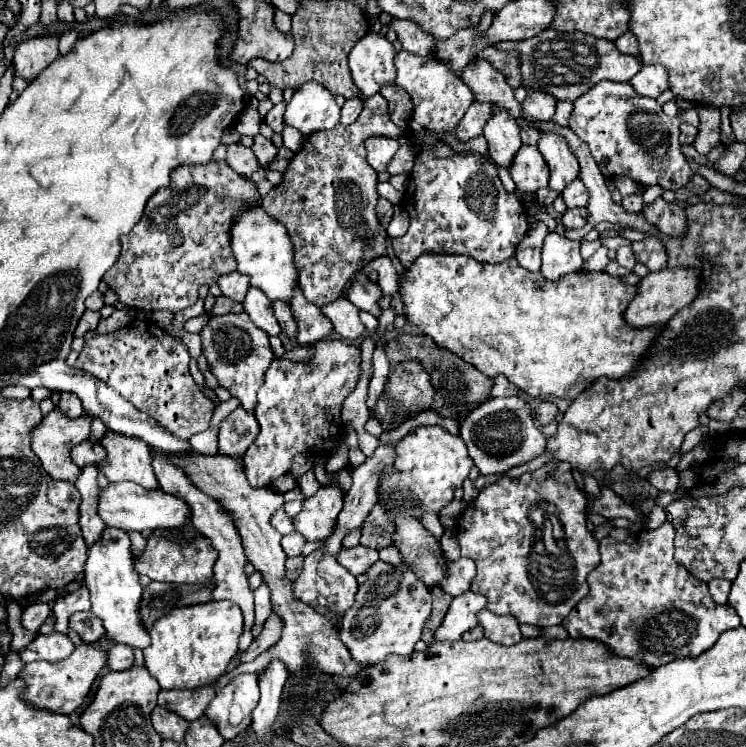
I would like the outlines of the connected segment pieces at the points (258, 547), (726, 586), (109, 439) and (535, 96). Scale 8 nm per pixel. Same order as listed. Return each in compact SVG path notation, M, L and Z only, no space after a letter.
M152 448L152 454L166 456L168 460L182 466L186 470L186 474L192 478L192 482L200 490L204 490L204 494L208 494L212 498L220 498L220 502L226 506L226 510L230 510L236 516L236 526L238 526L238 532L242 536L246 558L248 558L248 562L254 564L254 568L262 574L264 582L268 584L270 594L272 594L272 612L280 614L280 620L284 622L282 638L276 642L276 646L272 646L270 650L265 650L254 661L240 664L232 672L221 676L217 682L216 691L224 688L238 674L257 673L263 670L270 662L270 658L284 660L290 674L298 674L298 672L302 672L302 668L308 670L308 662L312 662L314 672L326 672L326 674L332 674L332 676L354 678L354 674L360 674L364 668L370 666L370 664L360 666L348 654L348 648L344 646L344 642L340 642L338 630L336 630L336 626L332 626L332 622L322 618L310 606L296 602L296 596L292 594L292 580L286 578L286 570L284 570L286 554L280 546L282 534L276 528L272 528L272 524L270 524L270 518L274 516L274 512L284 506L284 498L280 494L276 494L272 488L254 490L248 484L242 466L234 458L226 458L222 454L202 456L202 454L194 452L190 456L168 456L168 454L160 452L158 448Z
M710 580L708 586L710 586L712 600L716 604L726 604L728 602L728 594L730 594L730 582L728 580Z
M110 430L104 434L100 444L106 448L108 460L104 460L98 468L110 482L132 480L144 488L158 488L148 444Z
M530 90L526 102L522 104L522 112L524 118L532 118L532 120L552 120L554 112L556 112L556 98L552 98L552 94L544 94L540 90Z

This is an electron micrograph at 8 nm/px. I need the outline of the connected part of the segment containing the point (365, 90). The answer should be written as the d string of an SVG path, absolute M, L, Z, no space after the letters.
M368 32L350 52L350 70L354 84L364 98L380 92L382 86L394 84L394 44L384 38L384 34Z

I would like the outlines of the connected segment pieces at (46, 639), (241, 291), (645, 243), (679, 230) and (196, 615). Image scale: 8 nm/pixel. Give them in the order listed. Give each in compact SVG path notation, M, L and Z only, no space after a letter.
M52 632L52 634L36 634L36 638L28 644L24 652L20 652L20 658L28 664L34 660L46 660L46 662L60 662L72 654L76 646L66 634Z
M230 272L230 274L224 274L220 280L218 280L218 286L222 290L224 296L228 298L236 298L236 302L244 302L246 298L246 292L250 288L250 278L240 274L240 272Z
M646 238L642 242L634 242L632 248L636 254L636 260L646 264L650 272L658 272L668 266L668 256L666 256L662 238Z
M658 198L654 204L644 206L644 216L664 236L678 238L686 234L686 212L676 202L664 202L662 198Z
M228 600L204 602L176 608L158 618L150 630L152 644L144 650L146 668L158 680L162 690L200 688L212 684L224 674L228 662L238 652L238 638L244 632L242 610Z

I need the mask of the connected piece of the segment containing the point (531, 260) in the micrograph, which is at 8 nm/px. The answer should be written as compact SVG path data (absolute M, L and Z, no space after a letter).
M526 248L526 250L520 250L516 252L516 260L522 268L530 270L530 272L540 272L540 266L542 266L542 260L540 260L540 250L534 250L534 248Z

